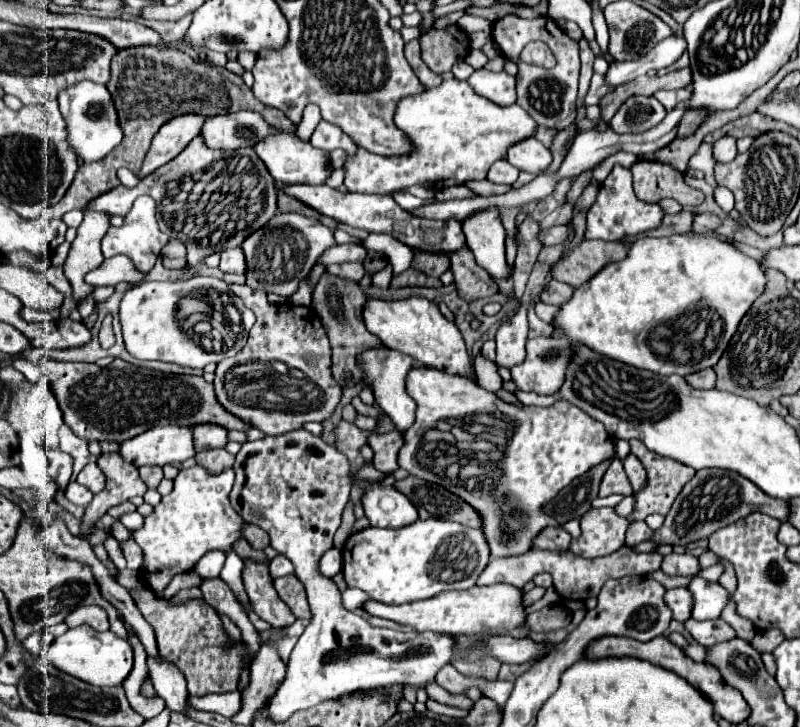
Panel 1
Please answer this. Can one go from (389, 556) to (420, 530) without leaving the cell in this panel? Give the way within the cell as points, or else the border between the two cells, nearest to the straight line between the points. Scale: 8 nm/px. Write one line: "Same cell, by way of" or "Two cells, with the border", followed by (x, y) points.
Same cell, by way of (394, 553)

